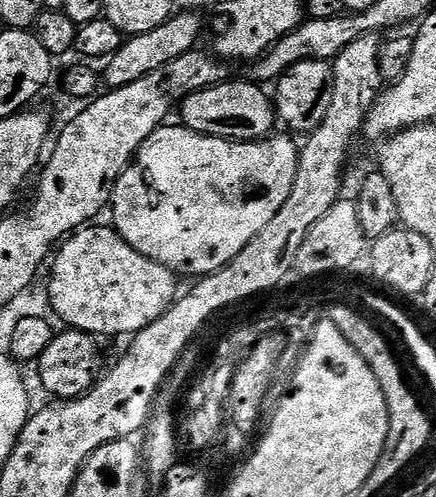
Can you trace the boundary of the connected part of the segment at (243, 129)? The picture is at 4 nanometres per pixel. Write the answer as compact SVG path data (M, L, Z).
M228 81L195 91L181 104L182 126L190 131L199 131L202 135L215 135L219 139L234 139L241 143L253 143L257 139L268 138L277 127L277 112L273 99L262 92L260 84L254 81L246 82Z

